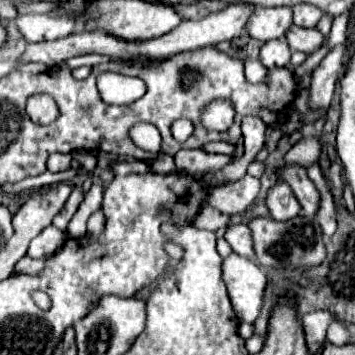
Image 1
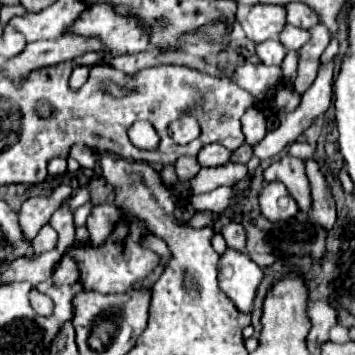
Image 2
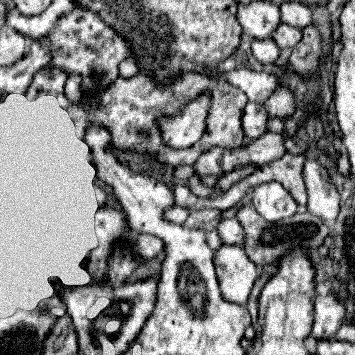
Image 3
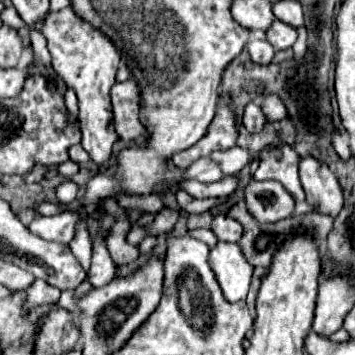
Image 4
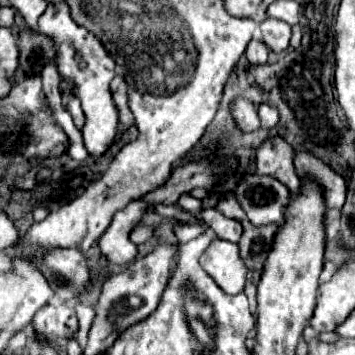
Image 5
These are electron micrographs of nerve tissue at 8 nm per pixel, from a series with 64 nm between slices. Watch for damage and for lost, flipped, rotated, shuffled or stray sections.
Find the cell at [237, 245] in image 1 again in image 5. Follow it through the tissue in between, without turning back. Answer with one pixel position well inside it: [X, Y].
[227, 229]

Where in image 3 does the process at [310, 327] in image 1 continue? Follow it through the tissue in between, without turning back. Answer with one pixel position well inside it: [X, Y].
[329, 312]

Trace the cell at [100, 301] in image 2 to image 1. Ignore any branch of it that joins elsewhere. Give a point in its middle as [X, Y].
[108, 331]

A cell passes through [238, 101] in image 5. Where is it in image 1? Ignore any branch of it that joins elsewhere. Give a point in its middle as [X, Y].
[253, 128]

